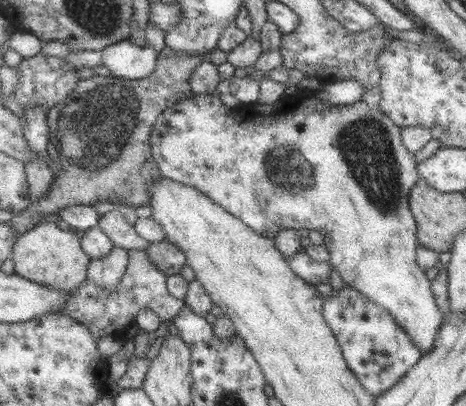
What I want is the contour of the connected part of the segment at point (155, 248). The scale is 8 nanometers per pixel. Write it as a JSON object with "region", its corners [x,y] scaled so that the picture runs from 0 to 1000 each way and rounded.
{"region":[[[361,591],[320,596],[309,618],[320,643],[354,680],[384,675],[386,663],[401,650],[391,618]]]}

